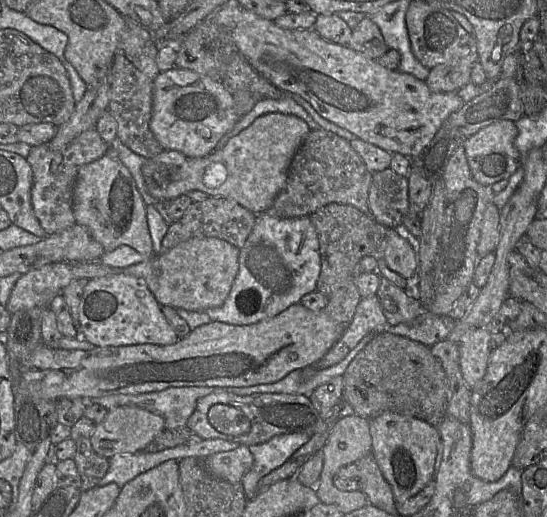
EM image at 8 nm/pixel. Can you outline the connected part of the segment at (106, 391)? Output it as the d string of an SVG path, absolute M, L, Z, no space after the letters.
M300 303L292 304L278 315L264 319L250 325L230 325L220 322L210 322L192 330L186 337L179 339L175 344L160 346L156 344L138 344L128 346L108 346L96 347L85 350L65 350L53 348L47 345L41 345L34 350L28 358L22 360L20 364L20 379L25 387L34 396L39 396L46 400L57 401L61 398L96 398L117 394L143 394L150 392L159 392L171 387L246 387L258 384L267 384L277 382L294 370L302 370L306 367L316 364L339 340L345 330L345 326L338 324L330 318L325 311L312 311L302 306Z

